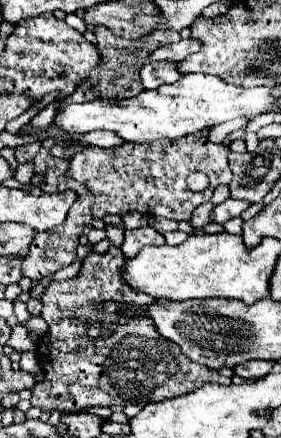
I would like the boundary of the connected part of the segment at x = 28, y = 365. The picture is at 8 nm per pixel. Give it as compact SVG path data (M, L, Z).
M26 351L21 353L20 368L31 374L36 374L40 369L40 357L35 351Z

